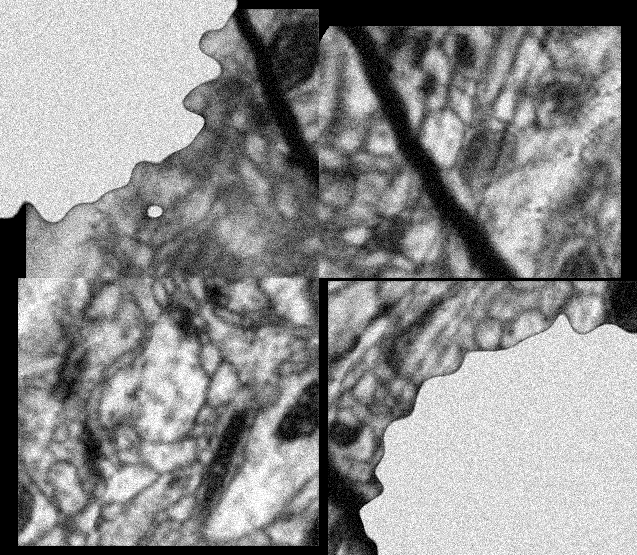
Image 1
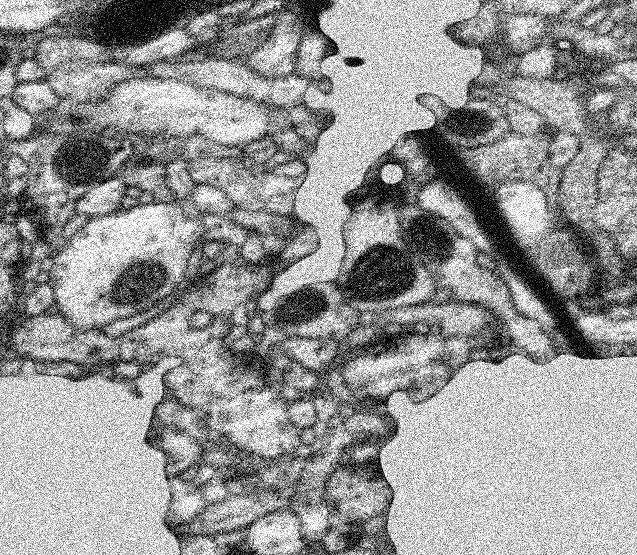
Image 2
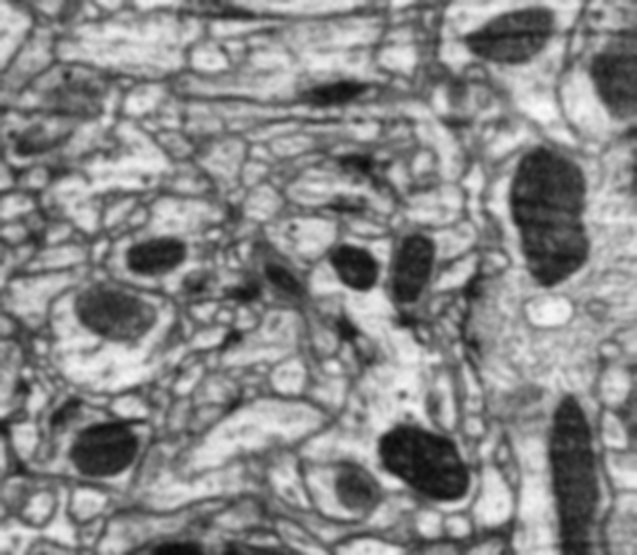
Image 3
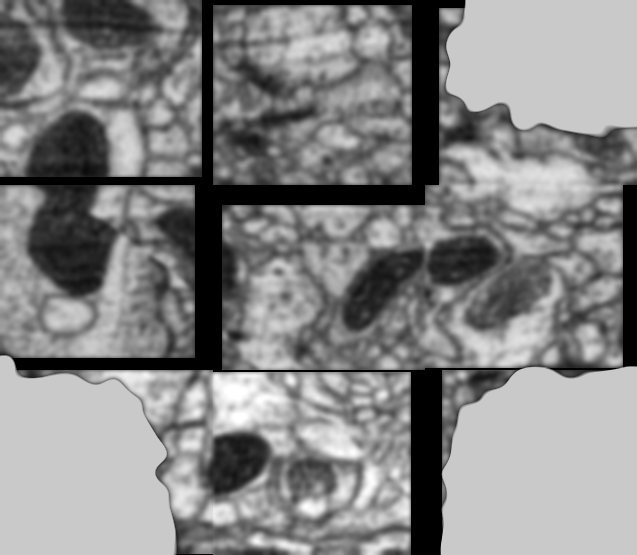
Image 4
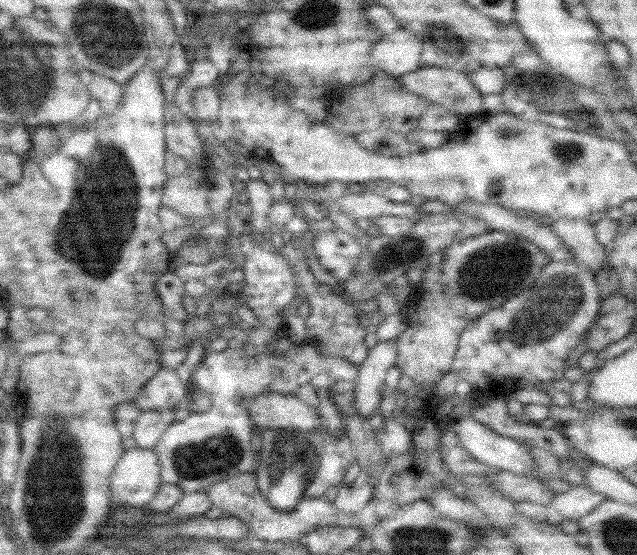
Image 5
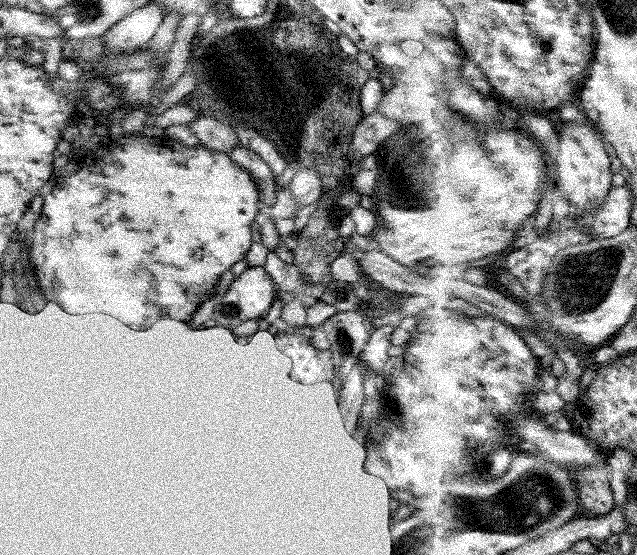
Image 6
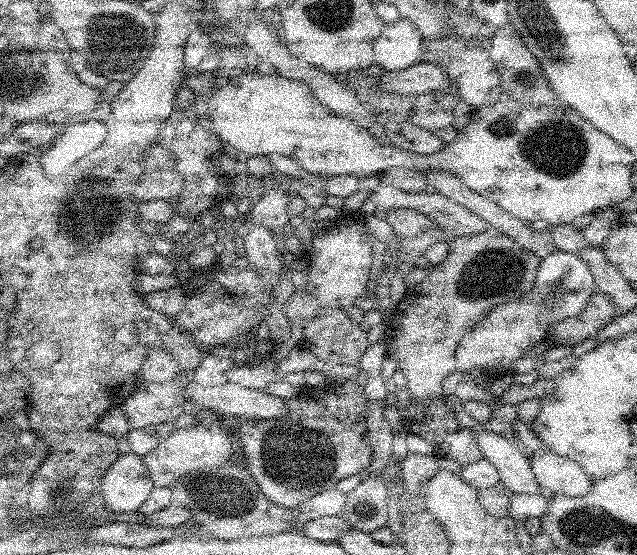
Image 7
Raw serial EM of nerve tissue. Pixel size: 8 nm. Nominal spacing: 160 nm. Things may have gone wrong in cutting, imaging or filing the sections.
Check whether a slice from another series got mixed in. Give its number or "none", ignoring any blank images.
6

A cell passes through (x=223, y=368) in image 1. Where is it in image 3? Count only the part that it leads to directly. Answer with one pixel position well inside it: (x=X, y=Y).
(x=124, y=406)

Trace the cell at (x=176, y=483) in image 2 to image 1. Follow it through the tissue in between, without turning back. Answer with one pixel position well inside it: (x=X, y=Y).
(x=533, y=59)

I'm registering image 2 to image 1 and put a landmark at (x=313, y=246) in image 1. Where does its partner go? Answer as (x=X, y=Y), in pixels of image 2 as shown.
(x=519, y=195)

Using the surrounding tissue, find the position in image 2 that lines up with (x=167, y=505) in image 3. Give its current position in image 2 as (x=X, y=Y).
(x=135, y=75)

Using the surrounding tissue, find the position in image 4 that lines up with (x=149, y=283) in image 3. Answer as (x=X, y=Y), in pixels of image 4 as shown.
(x=465, y=283)

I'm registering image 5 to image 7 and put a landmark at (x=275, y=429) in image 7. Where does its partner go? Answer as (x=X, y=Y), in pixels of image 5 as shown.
(x=275, y=427)

